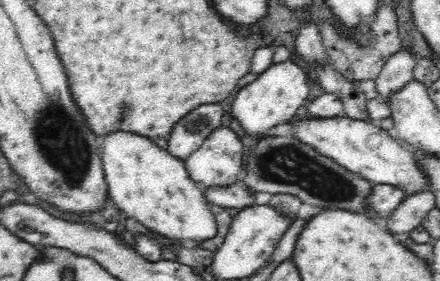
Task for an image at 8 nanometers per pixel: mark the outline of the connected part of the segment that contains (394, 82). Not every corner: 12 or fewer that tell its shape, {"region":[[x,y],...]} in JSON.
{"region":[[401,47],[376,78],[386,96],[412,76],[418,64],[413,48]]}

